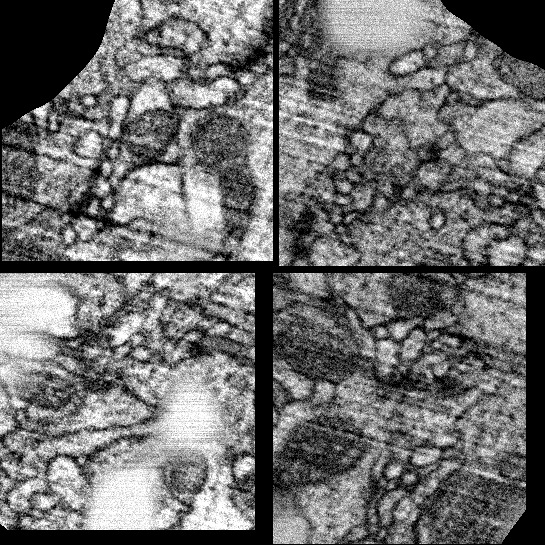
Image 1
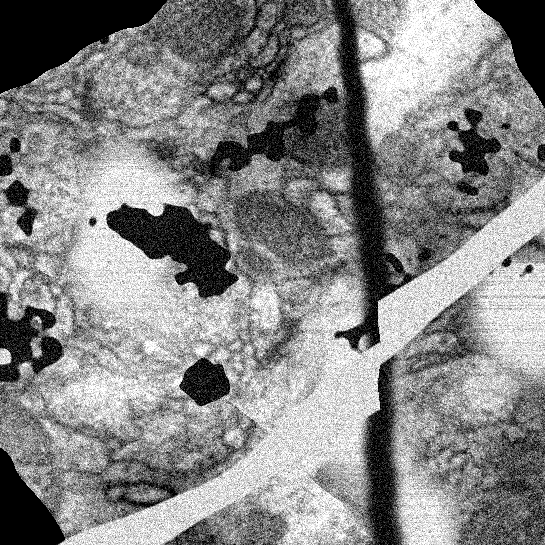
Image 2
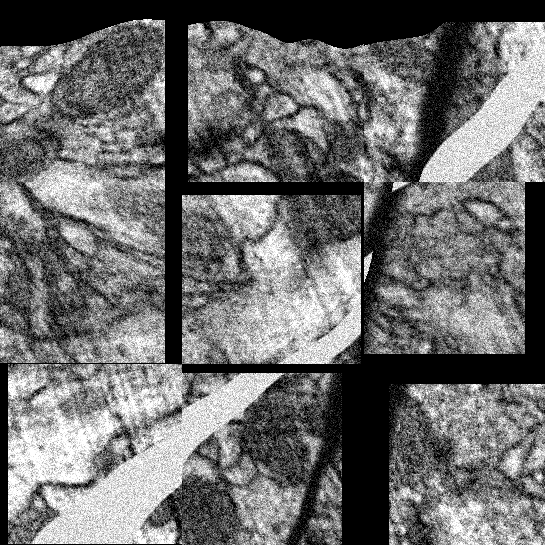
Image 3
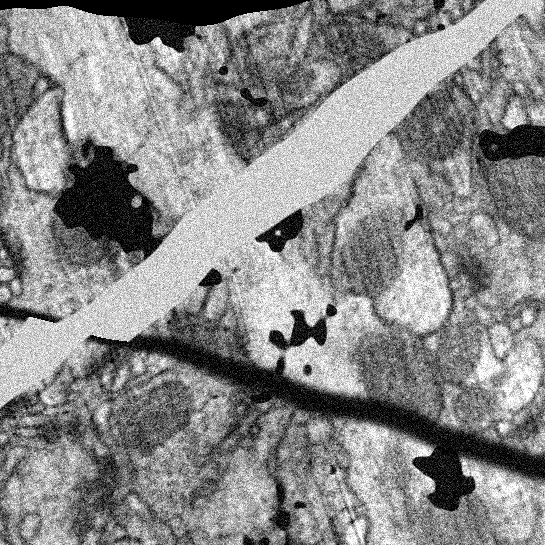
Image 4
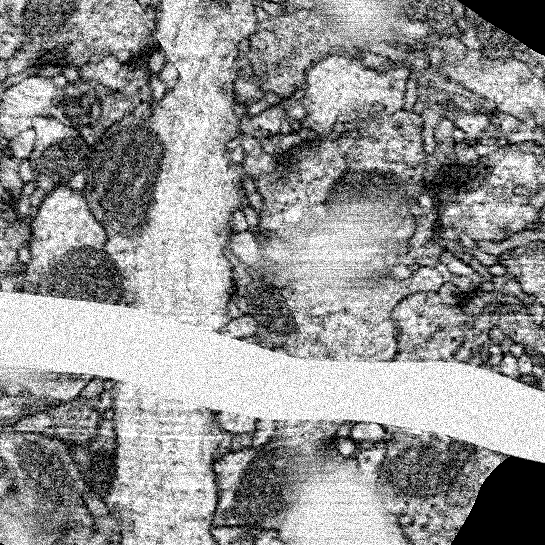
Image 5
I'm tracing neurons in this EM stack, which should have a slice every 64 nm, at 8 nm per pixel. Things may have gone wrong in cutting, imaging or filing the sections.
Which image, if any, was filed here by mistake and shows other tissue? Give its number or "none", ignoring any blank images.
none

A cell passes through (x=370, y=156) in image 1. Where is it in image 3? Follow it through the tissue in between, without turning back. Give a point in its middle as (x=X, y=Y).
(x=392, y=261)

